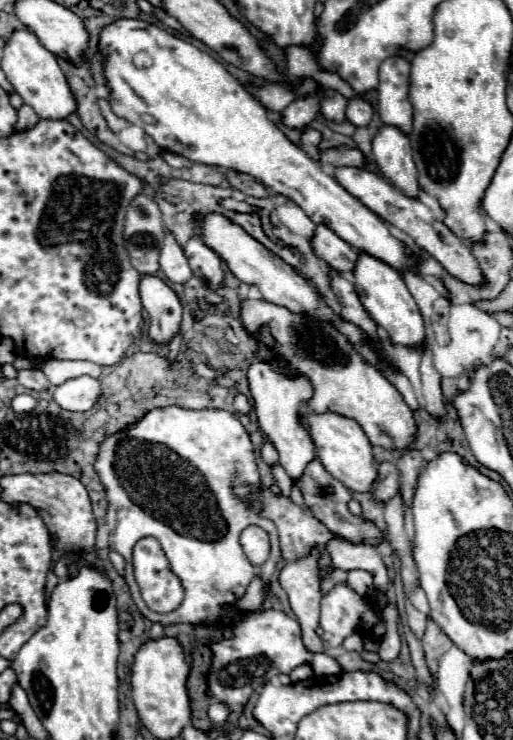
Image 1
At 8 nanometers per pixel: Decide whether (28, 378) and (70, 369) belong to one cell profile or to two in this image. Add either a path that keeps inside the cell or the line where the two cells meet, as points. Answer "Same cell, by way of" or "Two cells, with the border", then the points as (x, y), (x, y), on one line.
Two cells, with the border (40, 366), (43, 370), (43, 373), (45, 373), (45, 377), (47, 377), (49, 383), (52, 385), (53, 389)

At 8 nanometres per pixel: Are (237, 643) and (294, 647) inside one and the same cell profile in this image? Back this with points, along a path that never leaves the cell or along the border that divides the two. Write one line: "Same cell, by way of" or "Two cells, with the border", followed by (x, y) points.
Same cell, by way of (265, 640)

